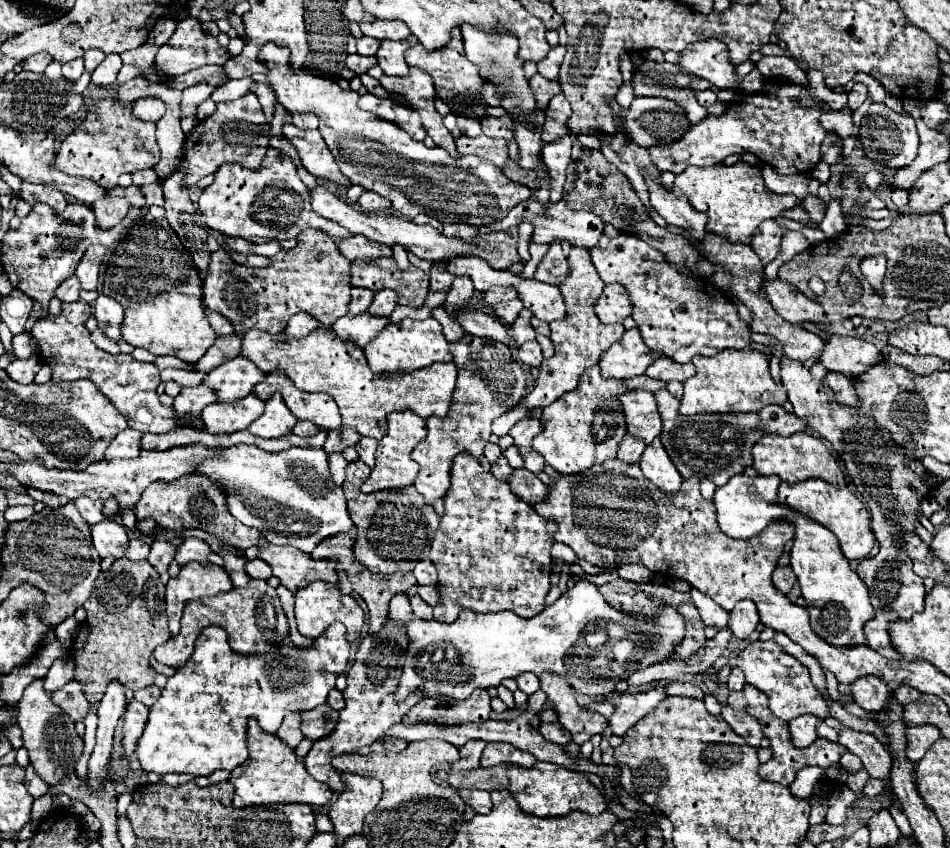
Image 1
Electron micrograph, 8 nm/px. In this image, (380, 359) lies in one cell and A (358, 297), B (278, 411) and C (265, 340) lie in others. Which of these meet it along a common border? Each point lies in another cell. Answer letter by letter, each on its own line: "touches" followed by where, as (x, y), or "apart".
A: apart
B: apart
C: touches (398, 374)

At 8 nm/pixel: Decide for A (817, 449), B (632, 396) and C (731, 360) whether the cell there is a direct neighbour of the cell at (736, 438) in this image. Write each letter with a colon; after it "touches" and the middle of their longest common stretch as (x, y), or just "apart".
A: touches (752, 447)
B: touches (659, 414)
C: touches (711, 412)

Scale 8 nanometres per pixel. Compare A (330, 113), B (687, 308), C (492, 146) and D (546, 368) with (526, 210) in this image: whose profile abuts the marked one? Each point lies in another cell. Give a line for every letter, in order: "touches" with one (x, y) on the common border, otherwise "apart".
A: touches (505, 216)
B: touches (597, 242)
C: apart
D: touches (581, 246)

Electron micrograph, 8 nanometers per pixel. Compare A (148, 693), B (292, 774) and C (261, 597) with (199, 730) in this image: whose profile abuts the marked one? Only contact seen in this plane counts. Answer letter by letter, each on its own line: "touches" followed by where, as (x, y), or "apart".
A: touches (157, 699)
B: touches (246, 746)
C: touches (228, 644)

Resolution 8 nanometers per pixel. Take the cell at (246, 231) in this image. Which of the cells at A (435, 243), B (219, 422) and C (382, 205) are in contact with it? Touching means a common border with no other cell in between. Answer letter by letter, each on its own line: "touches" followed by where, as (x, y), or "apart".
A: touches (324, 217)
B: apart
C: apart

